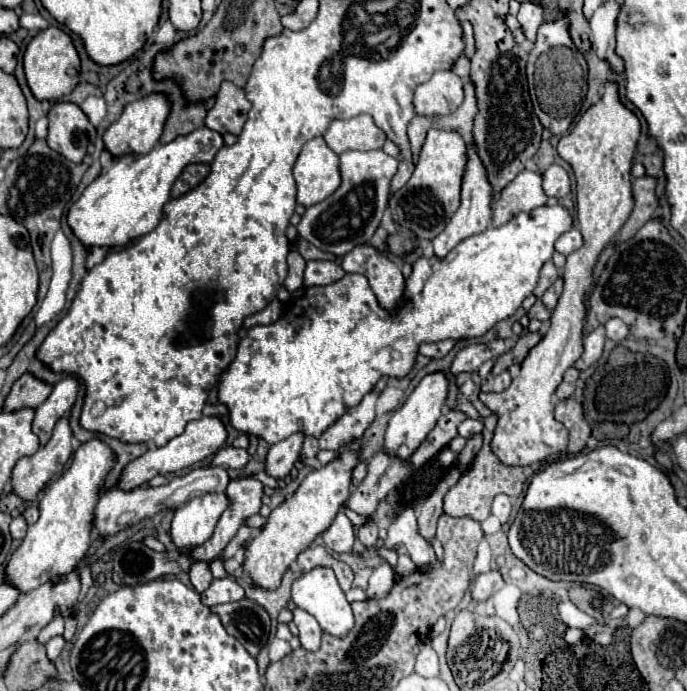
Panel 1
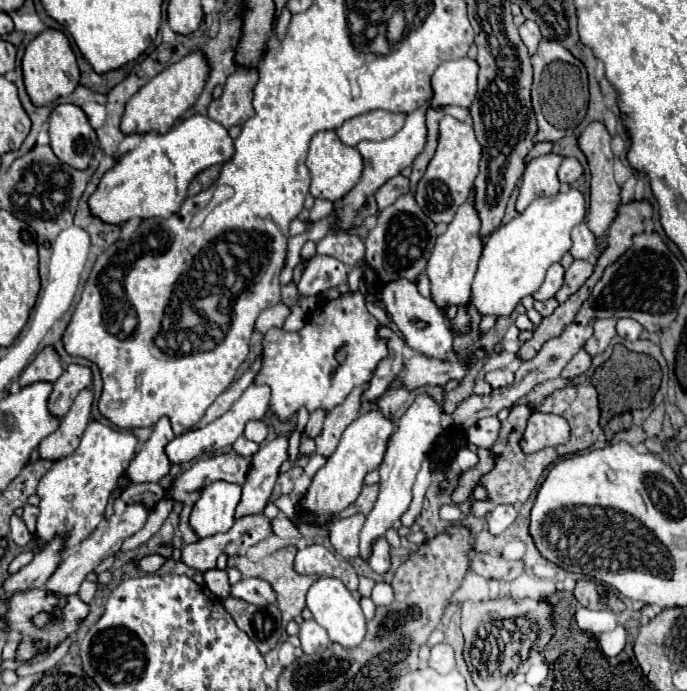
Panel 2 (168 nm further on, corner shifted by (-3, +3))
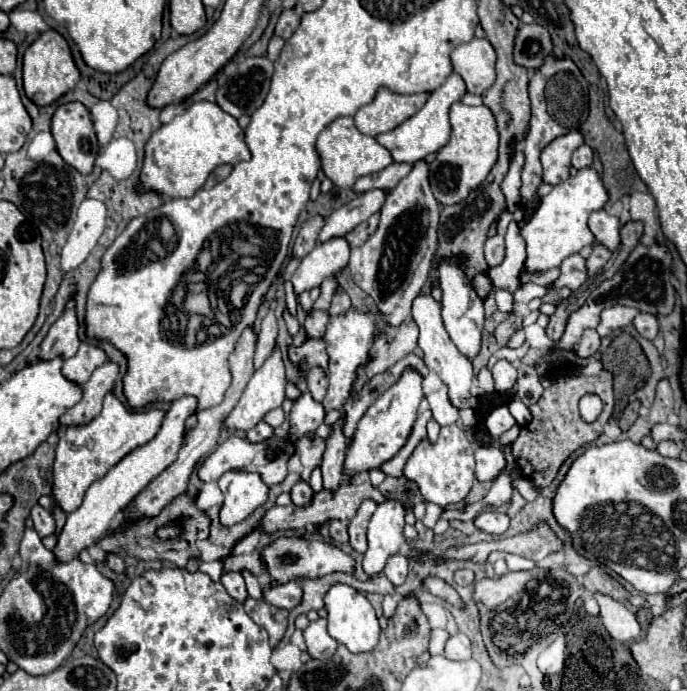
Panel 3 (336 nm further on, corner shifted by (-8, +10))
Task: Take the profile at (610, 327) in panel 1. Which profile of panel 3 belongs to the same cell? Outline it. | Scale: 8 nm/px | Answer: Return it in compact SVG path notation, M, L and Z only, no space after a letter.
M641 312L641 314L635 316L633 326L635 326L637 332L639 332L643 338L647 338L647 340L653 340L653 338L657 336L657 332L659 332L657 318L655 318L653 314L645 314L645 312Z

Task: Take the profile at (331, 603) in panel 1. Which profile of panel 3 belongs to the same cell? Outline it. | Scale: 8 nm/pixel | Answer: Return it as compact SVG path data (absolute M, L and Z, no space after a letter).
M333 584L325 598L325 610L329 620L329 634L343 646L347 646L351 652L369 652L377 640L379 640L379 622L375 616L375 610L371 602L365 598L363 592L347 586L347 584Z

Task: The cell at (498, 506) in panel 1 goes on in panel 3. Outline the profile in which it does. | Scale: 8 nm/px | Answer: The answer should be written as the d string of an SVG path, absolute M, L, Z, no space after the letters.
M488 510L481 512L477 518L475 518L475 524L479 530L483 530L493 536L501 536L507 532L509 528L509 516L503 514L503 512L497 512L497 510Z

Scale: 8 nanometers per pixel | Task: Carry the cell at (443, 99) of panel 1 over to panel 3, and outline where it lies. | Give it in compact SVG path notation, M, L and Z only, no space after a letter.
M473 38L471 42L457 46L451 52L451 64L453 64L453 72L457 72L465 80L469 94L481 96L495 80L495 50L485 38Z

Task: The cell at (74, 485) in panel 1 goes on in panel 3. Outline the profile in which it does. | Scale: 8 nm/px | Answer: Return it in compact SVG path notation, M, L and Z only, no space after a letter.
M107 394L103 410L85 426L69 426L61 436L53 464L53 502L65 512L75 512L81 506L85 490L101 480L117 462L121 462L131 450L147 444L159 430L163 420L161 410L133 412L115 396Z

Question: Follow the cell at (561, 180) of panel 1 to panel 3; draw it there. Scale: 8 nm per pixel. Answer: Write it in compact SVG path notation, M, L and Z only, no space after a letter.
M583 144L583 146L579 146L575 152L573 152L573 158L571 158L571 166L573 168L587 168L587 166L591 166L591 160L593 160L593 150L587 146L587 144Z

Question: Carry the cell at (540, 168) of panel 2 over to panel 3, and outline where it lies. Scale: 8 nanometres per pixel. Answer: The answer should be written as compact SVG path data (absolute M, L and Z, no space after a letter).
M573 130L565 136L555 138L549 146L541 150L541 166L543 166L543 184L561 184L569 178L571 170L571 154L575 148L583 144L581 132Z

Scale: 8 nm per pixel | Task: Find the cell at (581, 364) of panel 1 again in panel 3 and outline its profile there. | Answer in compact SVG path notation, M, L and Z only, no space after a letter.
M627 306L607 308L607 310L601 312L601 322L599 322L599 326L597 326L597 334L599 334L601 338L605 338L605 336L609 336L613 330L631 324L637 314L639 314L639 310L627 308Z

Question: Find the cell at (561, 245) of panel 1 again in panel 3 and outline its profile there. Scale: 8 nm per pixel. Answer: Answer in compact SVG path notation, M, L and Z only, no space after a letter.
M597 210L589 216L589 230L597 244L605 244L611 252L619 246L619 218L609 216L605 210Z

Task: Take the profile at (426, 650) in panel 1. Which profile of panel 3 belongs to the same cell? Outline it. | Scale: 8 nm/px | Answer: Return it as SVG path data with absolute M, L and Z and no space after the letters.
M455 634L447 640L445 644L445 652L443 652L445 658L449 660L467 660L471 658L471 642L465 634Z

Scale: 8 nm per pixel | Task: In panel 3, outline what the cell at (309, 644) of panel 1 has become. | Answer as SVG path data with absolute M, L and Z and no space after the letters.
M319 618L315 622L311 622L305 630L303 630L305 642L307 642L307 652L311 654L311 658L331 658L331 654L337 648L337 640L333 640L327 632L327 620Z

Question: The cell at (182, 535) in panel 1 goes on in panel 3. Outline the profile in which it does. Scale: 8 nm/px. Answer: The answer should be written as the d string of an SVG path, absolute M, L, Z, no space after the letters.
M225 472L219 480L219 488L225 496L219 520L223 526L233 526L245 520L255 508L265 504L269 488L251 472Z

